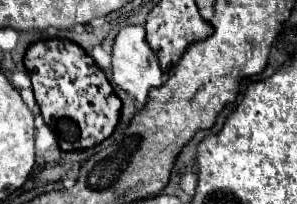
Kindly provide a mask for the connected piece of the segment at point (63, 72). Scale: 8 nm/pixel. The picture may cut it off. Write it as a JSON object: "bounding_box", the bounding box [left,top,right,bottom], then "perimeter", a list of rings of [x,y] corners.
{"bounding_box":[25,40,121,150],"perimeter":[[[41,40],[29,46],[25,54],[25,68],[33,82],[33,92],[37,104],[41,108],[41,116],[45,124],[55,132],[61,150],[83,150],[93,148],[95,144],[109,138],[119,122],[121,100],[113,92],[105,72],[93,62],[93,58],[75,42],[71,40]]]}

